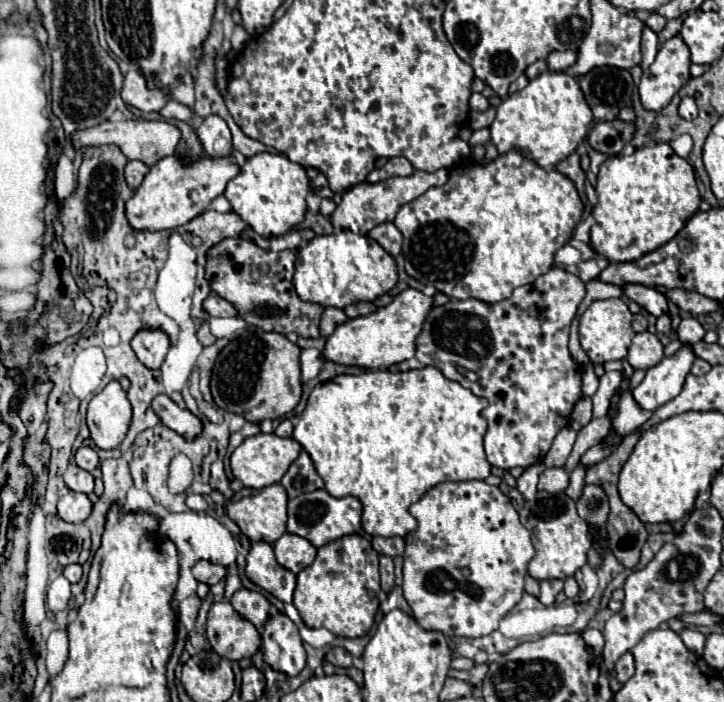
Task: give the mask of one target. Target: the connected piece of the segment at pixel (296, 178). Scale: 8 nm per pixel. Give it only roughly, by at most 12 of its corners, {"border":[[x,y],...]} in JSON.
{"border":[[251,156],[225,188],[243,222],[281,236],[307,212],[305,168]]}

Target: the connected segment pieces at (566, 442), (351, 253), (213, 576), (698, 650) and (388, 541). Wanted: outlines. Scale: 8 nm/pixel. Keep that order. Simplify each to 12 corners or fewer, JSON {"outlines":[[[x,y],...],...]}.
{"outlines":[[[571,426],[561,428],[545,466],[563,466],[577,432]],[[337,230],[299,250],[301,300],[345,308],[397,284],[373,238]],[[197,562],[193,576],[209,586],[225,578],[227,570],[211,562]],[[683,628],[681,640],[697,656],[703,654],[705,634]],[[375,536],[373,548],[385,556],[403,554],[403,538]]]}

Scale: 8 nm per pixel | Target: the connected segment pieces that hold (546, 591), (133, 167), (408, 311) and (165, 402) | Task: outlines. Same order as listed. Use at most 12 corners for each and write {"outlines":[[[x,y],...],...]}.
{"outlines":[[[541,580],[539,600],[545,606],[555,602],[563,590],[561,580]],[[139,162],[125,166],[127,184],[133,190],[143,182],[149,166]],[[407,288],[337,326],[323,356],[389,368],[415,354],[433,308]],[[167,394],[153,398],[153,410],[167,428],[187,440],[201,432],[199,418]]]}

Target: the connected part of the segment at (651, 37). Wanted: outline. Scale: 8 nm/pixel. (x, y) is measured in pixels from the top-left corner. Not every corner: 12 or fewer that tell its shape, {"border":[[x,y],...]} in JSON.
{"border":[[643,26],[641,68],[647,70],[657,54],[657,34]]}

